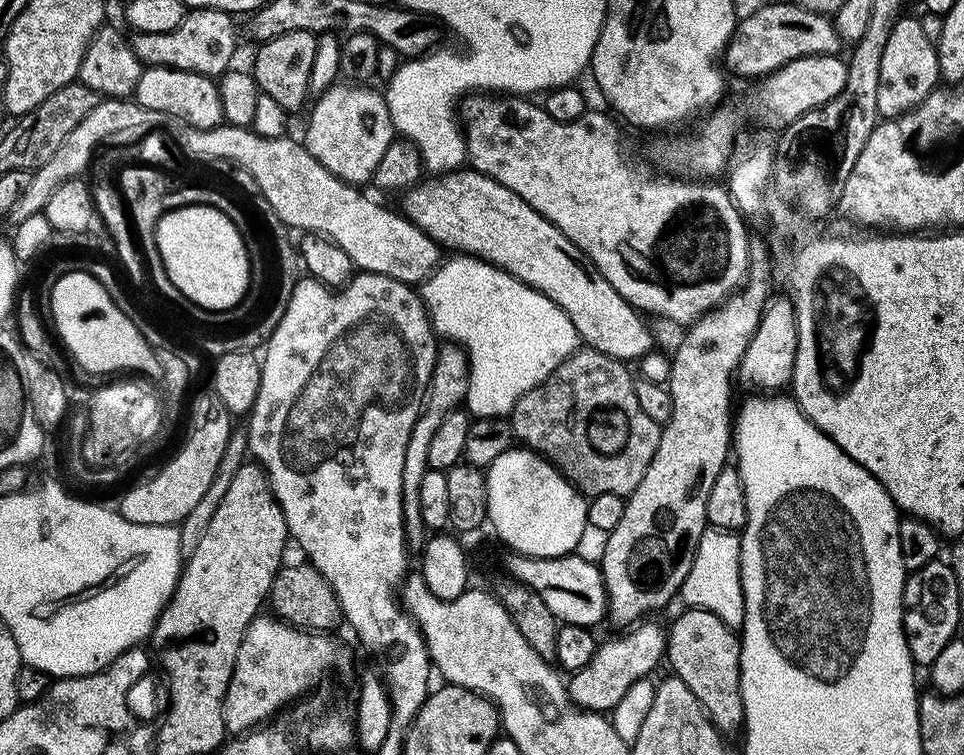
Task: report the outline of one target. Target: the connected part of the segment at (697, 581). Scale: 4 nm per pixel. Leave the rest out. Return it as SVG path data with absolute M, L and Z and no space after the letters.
M711 526L704 530L696 548L690 574L681 588L680 598L687 607L710 610L733 630L743 625L745 600L744 592L741 590L740 536L737 533Z

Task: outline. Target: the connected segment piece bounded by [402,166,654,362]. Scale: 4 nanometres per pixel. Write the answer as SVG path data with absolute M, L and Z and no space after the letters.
M464 166L459 170L421 179L416 187L403 193L402 200L403 215L438 245L445 249L452 248L448 250L457 250L467 256L475 256L477 260L484 260L550 298L550 302L557 304L568 315L581 341L587 347L621 362L639 361L641 357L653 351L652 332L644 321L647 319L633 308L626 298L622 298L622 294L618 294L618 290L614 290L610 282L606 282L606 278L594 267L588 255L578 246L574 246L574 242L570 242L570 238L566 238L566 234L562 234L558 226L554 226L542 214L538 214L534 206L518 198L514 190L506 190L502 182L476 171L471 166Z

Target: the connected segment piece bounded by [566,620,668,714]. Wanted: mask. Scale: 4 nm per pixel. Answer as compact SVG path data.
M644 620L631 627L622 636L616 636L608 641L601 643L596 649L594 658L585 668L579 668L577 672L571 673L566 680L566 696L577 708L586 712L599 712L601 714L611 713L611 708L616 708L628 696L628 691L639 682L643 676L648 676L665 659L668 642L667 631L664 626L660 626L655 620Z

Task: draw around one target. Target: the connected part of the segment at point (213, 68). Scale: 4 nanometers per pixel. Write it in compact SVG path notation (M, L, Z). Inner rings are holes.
M194 8L188 11L185 11L184 17L182 18L182 22L178 24L178 26L174 27L174 30L169 30L165 33L142 33L133 31L130 36L130 43L132 46L132 50L136 57L139 58L140 63L150 67L150 68L173 68L174 70L190 70L191 72L197 72L198 74L202 74L203 76L211 76L213 78L219 78L224 73L233 67L234 62L232 59L236 56L236 32L232 29L232 20L233 17L229 15L229 13L223 12L222 10L218 10L217 8Z

